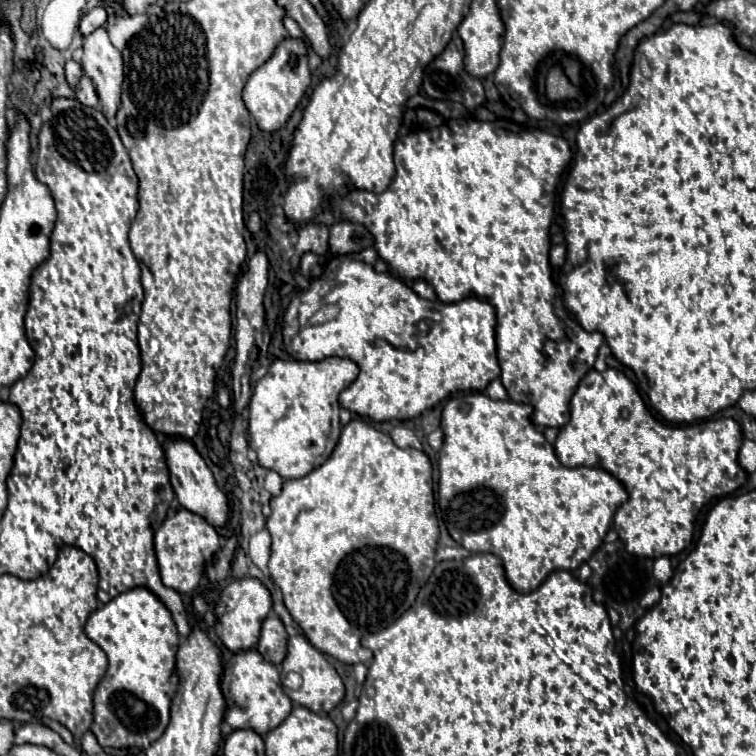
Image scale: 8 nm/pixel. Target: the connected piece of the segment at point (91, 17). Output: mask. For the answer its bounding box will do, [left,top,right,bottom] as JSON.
[79,7,107,37]

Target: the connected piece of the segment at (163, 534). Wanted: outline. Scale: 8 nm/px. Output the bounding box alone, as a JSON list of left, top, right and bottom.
[155,509,221,593]

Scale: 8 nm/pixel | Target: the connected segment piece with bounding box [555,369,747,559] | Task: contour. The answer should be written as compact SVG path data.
M591 369L573 393L569 409L571 419L559 431L555 453L565 467L601 467L625 485L629 501L623 503L615 513L613 527L629 553L657 559L685 551L693 541L693 527L701 509L707 507L715 497L735 493L747 481L747 471L737 459L743 443L743 433L737 421L709 419L691 425L665 425L649 413L635 383L617 369Z

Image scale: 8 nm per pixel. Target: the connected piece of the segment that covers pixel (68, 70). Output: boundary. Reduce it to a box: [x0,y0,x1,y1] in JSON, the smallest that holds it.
[65,61,83,89]

